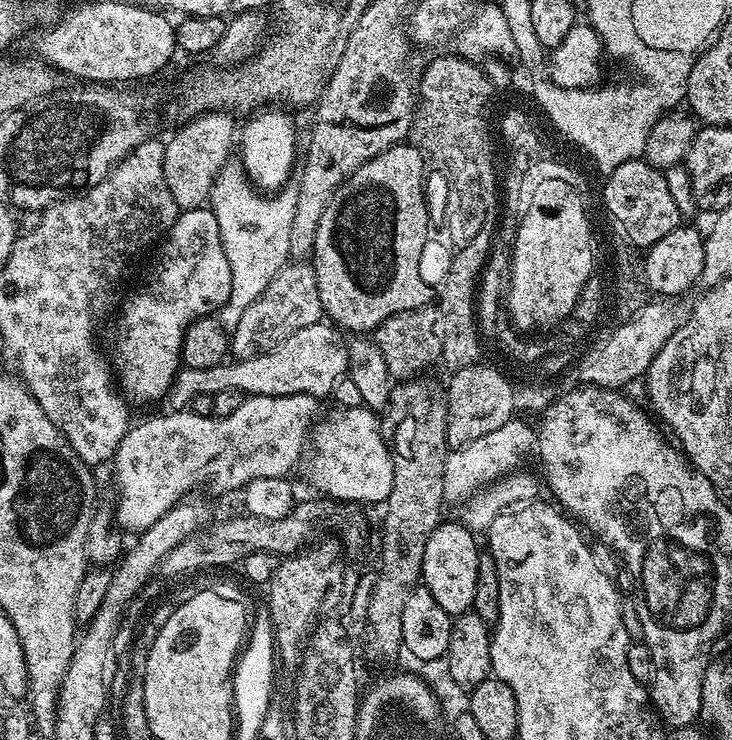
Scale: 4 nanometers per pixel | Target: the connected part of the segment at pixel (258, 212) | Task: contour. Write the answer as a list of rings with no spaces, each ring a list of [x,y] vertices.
[[[229,162],[221,168],[218,178],[214,182],[212,187],[212,195],[210,197],[210,207],[214,218],[218,218],[218,230],[222,234],[222,242],[224,243],[224,253],[226,254],[226,262],[230,262],[230,278],[232,279],[232,285],[230,286],[230,298],[224,304],[223,308],[218,313],[218,319],[224,323],[224,327],[231,330],[238,326],[238,320],[242,318],[242,312],[246,310],[248,306],[266,290],[266,286],[274,278],[274,274],[278,274],[278,270],[284,267],[285,264],[289,263],[292,251],[290,250],[290,225],[294,222],[294,206],[296,205],[296,188],[292,186],[285,186],[275,194],[268,194],[272,196],[259,196],[256,192],[257,189],[254,187],[251,180],[248,178],[247,172],[244,171],[243,167],[239,163]]]

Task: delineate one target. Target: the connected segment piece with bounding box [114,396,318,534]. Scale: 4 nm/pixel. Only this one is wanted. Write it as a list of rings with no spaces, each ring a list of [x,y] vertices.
[[[250,396],[234,414],[199,417],[189,410],[172,410],[169,416],[152,416],[141,424],[133,423],[114,457],[116,492],[120,495],[114,507],[117,525],[128,534],[145,532],[166,510],[191,497],[199,484],[209,484],[216,492],[228,492],[231,488],[243,489],[253,478],[287,477],[300,455],[305,455],[310,429],[317,419],[316,404],[315,396]]]

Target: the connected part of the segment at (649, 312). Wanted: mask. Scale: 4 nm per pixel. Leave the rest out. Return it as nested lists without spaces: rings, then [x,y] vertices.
[[[653,299],[634,318],[624,323],[617,323],[616,329],[605,338],[601,344],[596,344],[580,360],[580,376],[585,385],[601,390],[620,390],[627,380],[636,380],[647,373],[650,362],[666,346],[669,338],[680,327],[681,317],[676,317],[676,308],[672,302],[663,299]]]

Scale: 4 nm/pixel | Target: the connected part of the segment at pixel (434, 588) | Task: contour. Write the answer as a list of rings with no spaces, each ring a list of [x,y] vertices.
[[[441,522],[426,542],[426,554],[422,554],[423,587],[434,594],[438,606],[453,618],[469,611],[474,602],[474,582],[478,582],[478,562],[482,555],[481,549],[476,549],[475,539],[472,529],[464,527],[463,523]]]

